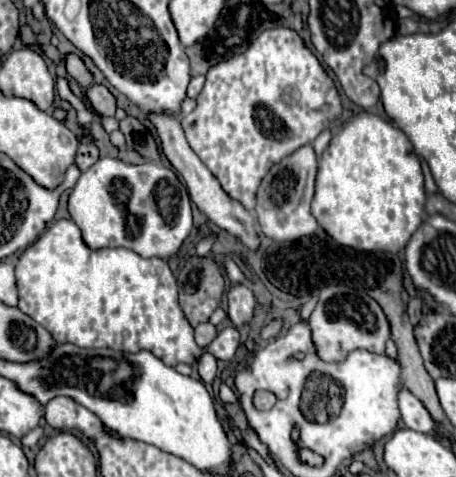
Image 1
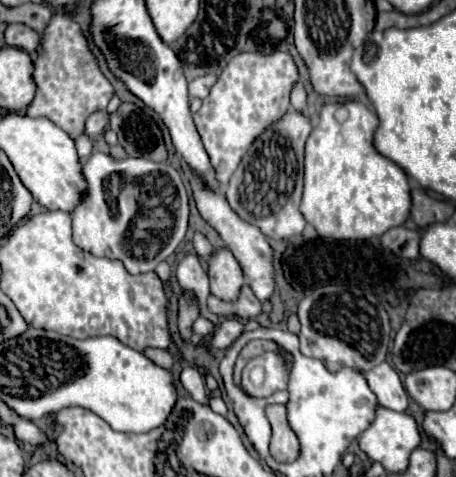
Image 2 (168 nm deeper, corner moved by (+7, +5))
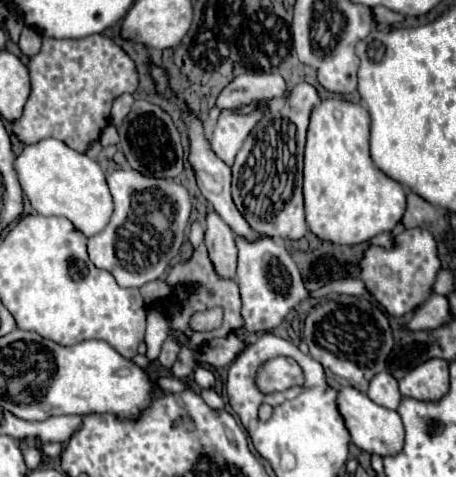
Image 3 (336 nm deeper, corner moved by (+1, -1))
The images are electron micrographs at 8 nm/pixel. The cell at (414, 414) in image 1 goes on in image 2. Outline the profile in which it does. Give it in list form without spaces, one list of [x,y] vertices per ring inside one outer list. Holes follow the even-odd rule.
[[[384,361],[376,369],[370,369],[368,373],[364,373],[364,377],[368,379],[368,387],[372,389],[380,405],[392,411],[404,411],[408,407],[408,393],[392,365]]]

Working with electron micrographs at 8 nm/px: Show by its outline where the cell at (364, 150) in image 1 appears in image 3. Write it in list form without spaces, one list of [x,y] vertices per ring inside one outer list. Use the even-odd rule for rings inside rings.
[[[326,99],[314,109],[304,155],[304,205],[310,231],[322,241],[368,243],[374,235],[392,231],[406,211],[402,185],[372,163],[368,137],[370,113],[364,105]]]

